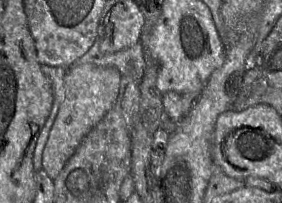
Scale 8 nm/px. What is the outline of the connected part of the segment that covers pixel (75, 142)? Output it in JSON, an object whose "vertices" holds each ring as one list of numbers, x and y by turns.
{"vertices":[[92,63,74,64,66,70,64,98,43,151,42,169,54,180,75,153,84,137,116,104,121,74,116,68]]}

